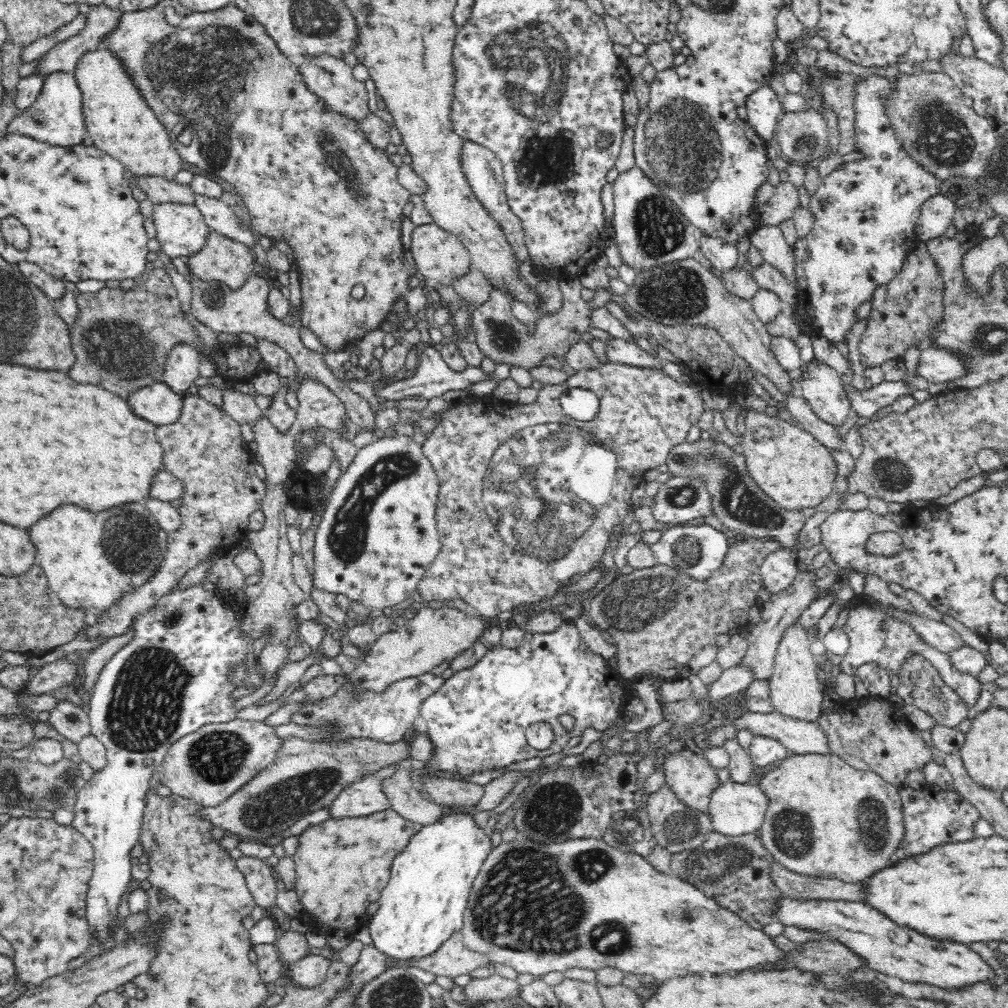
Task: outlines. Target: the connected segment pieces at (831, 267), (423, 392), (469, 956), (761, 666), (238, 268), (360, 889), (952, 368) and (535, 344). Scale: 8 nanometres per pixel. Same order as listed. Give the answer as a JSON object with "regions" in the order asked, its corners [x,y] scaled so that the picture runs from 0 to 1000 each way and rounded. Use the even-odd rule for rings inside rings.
{"regions":[[[[874,74],[859,75],[848,81],[848,150],[855,153],[855,157],[836,161],[814,177],[808,192],[803,193],[803,207],[807,212],[806,229],[785,243],[791,261],[788,262],[788,277],[793,293],[791,303],[797,307],[801,313],[800,319],[808,330],[827,342],[839,340],[843,333],[842,327],[853,319],[854,316],[849,313],[852,304],[864,300],[868,289],[882,282],[894,270],[903,250],[911,242],[909,222],[914,205],[921,196],[935,190],[936,179],[899,151],[889,128],[885,126],[879,101],[887,95],[887,91],[889,81]],[[817,196],[822,198],[820,207],[813,205],[813,199]]],[[[429,343],[417,351],[417,362],[413,365],[413,371],[409,375],[401,375],[399,377],[393,376],[392,378],[385,379],[384,381],[378,381],[373,388],[373,393],[381,398],[396,398],[399,395],[406,393],[414,394],[425,398],[431,393],[438,393],[442,387],[458,387],[464,385],[467,379],[474,379],[477,377],[487,377],[488,375],[482,374],[477,365],[465,364],[461,369],[450,369],[447,367],[440,357],[438,356],[437,345]]],[[[456,924],[448,927],[431,946],[417,952],[405,952],[404,956],[445,971],[465,967],[476,958],[487,958],[481,946],[470,944],[460,937]]],[[[804,565],[800,569],[796,568],[790,571],[790,575],[786,579],[774,588],[767,589],[760,598],[757,599],[755,614],[746,627],[741,629],[742,643],[741,648],[735,655],[734,661],[743,663],[745,667],[745,675],[757,675],[763,677],[767,669],[767,661],[769,658],[769,649],[774,632],[778,627],[778,624],[783,619],[789,617],[790,614],[800,605],[800,602],[806,595],[812,593],[807,578],[810,575],[808,568]]],[[[211,229],[205,244],[188,258],[193,276],[204,281],[214,279],[238,289],[254,272],[250,245],[224,237]]],[[[387,801],[385,804],[371,806],[367,810],[357,812],[327,812],[313,819],[300,824],[298,840],[292,850],[294,855],[294,871],[292,884],[302,901],[298,912],[310,920],[320,921],[323,924],[341,922],[359,918],[365,906],[363,901],[368,895],[378,890],[379,882],[387,873],[387,861],[391,851],[397,848],[409,834],[409,831],[419,821],[419,818],[403,813]]],[[[918,343],[914,350],[909,372],[921,380],[933,381],[933,379],[954,375],[958,371],[954,356],[950,352],[946,352],[945,349]]],[[[566,274],[562,278],[554,278],[559,291],[559,304],[552,312],[542,312],[534,314],[527,330],[524,322],[516,318],[508,311],[507,299],[494,288],[489,288],[486,297],[480,303],[469,306],[466,312],[466,323],[470,327],[467,336],[471,339],[480,354],[493,362],[502,361],[506,364],[519,365],[524,368],[540,363],[543,355],[554,358],[561,356],[564,345],[571,338],[580,336],[585,321],[585,302],[576,296],[579,287],[574,275]]]]}

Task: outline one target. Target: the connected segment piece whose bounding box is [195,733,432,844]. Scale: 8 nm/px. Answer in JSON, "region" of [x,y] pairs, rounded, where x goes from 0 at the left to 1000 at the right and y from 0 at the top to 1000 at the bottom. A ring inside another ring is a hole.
{"region":[[[416,727],[413,735],[403,732],[391,739],[369,737],[365,733],[319,737],[286,732],[280,735],[270,758],[260,762],[221,797],[213,801],[198,801],[193,810],[237,833],[271,837],[292,815],[328,799],[335,788],[353,772],[385,764],[400,754],[407,755],[410,752],[413,758],[420,757],[428,748],[429,737],[425,735],[423,727]]]}

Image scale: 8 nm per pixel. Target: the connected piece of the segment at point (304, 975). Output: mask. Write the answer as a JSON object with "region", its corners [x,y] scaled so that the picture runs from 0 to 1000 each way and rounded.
{"region":[[[306,946],[298,952],[283,956],[285,961],[290,962],[292,973],[300,980],[313,980],[323,972],[323,962],[327,958],[327,952],[319,947]]]}

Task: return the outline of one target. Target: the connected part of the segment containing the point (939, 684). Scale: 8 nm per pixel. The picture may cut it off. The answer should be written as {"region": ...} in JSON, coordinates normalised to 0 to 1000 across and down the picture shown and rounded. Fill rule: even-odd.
{"region":[[[912,651],[903,653],[895,661],[891,673],[893,673],[893,679],[890,683],[890,689],[898,695],[898,698],[905,698],[925,710],[931,719],[950,722],[954,715],[960,713],[961,699],[957,698],[957,695],[948,687],[938,680],[928,662],[921,659],[916,653]]]}

